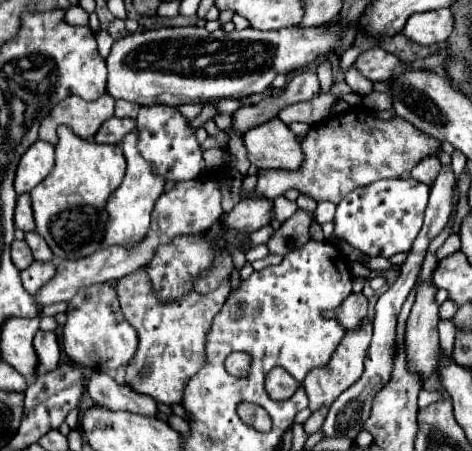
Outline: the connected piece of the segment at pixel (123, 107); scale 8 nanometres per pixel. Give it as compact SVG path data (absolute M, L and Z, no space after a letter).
M116 101L116 117L136 117L136 113L138 113L138 109L140 109L140 105L136 105L136 103L128 103L128 101Z

